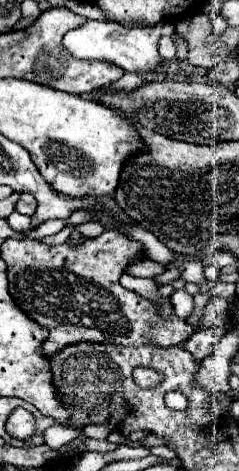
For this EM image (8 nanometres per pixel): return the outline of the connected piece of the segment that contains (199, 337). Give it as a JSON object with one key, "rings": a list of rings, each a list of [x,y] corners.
{"rings":[[[217,328],[199,329],[184,343],[184,349],[188,349],[198,361],[202,361],[216,349],[222,337],[222,335],[216,335],[218,332]]]}

